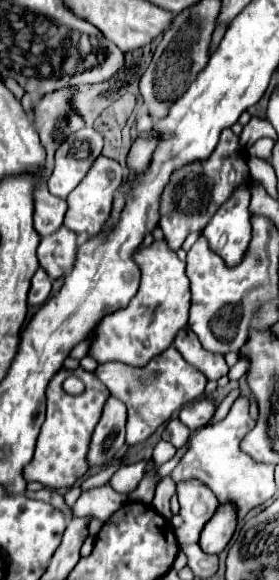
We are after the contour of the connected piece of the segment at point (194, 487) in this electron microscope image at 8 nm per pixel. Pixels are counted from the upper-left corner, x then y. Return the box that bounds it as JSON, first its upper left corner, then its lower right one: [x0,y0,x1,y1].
[175,481,219,547]

